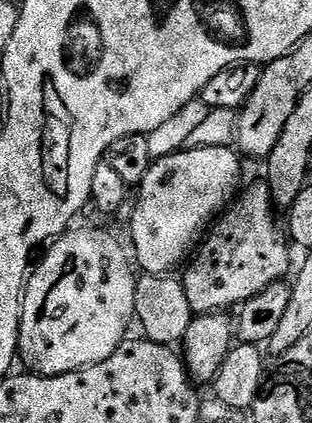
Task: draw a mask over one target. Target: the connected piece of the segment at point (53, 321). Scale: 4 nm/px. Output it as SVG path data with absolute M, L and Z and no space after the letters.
M66 231L48 245L49 253L42 258L38 268L36 265L32 269L23 288L19 356L22 361L25 359L29 367L26 369L40 377L77 372L111 358L111 354L115 354L117 347L127 338L128 332L125 331L129 323L132 325L135 320L133 311L138 277L133 276L135 268L127 252L125 257L124 250L113 244L113 236L109 232L73 231Z

